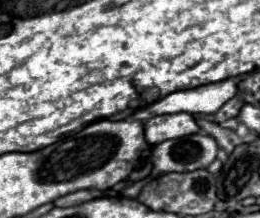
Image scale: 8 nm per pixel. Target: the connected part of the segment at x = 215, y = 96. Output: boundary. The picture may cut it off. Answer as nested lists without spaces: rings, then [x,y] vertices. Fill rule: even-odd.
[[[225,79],[219,83],[209,83],[201,85],[195,89],[183,89],[169,93],[167,97],[155,101],[153,105],[147,105],[145,109],[137,109],[131,117],[139,121],[147,121],[149,117],[155,115],[165,115],[165,113],[215,113],[225,105],[231,97],[237,93],[237,83],[239,79]]]

